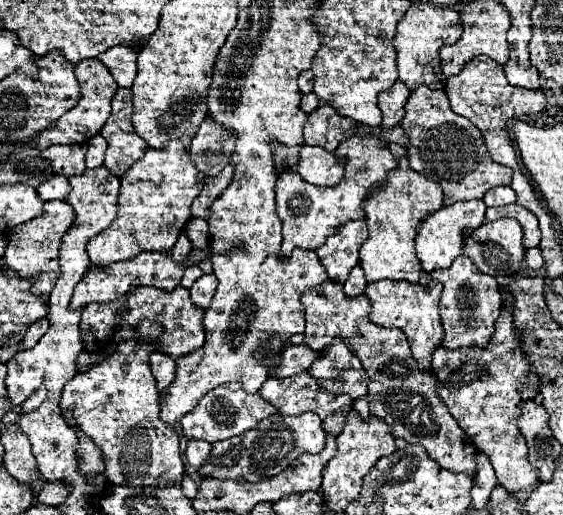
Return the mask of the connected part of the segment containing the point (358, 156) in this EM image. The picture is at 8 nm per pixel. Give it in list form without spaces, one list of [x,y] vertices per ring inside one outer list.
[[[398,81],[389,91],[380,93],[380,109],[384,115],[384,121],[376,129],[368,127],[354,127],[354,135],[342,141],[334,155],[344,159],[344,177],[334,187],[316,187],[306,183],[296,171],[286,171],[278,175],[276,181],[276,205],[278,205],[278,217],[282,221],[282,257],[290,257],[292,249],[310,249],[316,251],[326,243],[326,237],[334,235],[338,227],[342,227],[346,221],[364,219],[362,203],[372,187],[382,187],[386,181],[386,173],[392,167],[398,167],[398,159],[390,153],[388,143],[380,139],[382,129],[392,129],[404,119],[404,103],[408,101],[410,91],[408,87]]]

